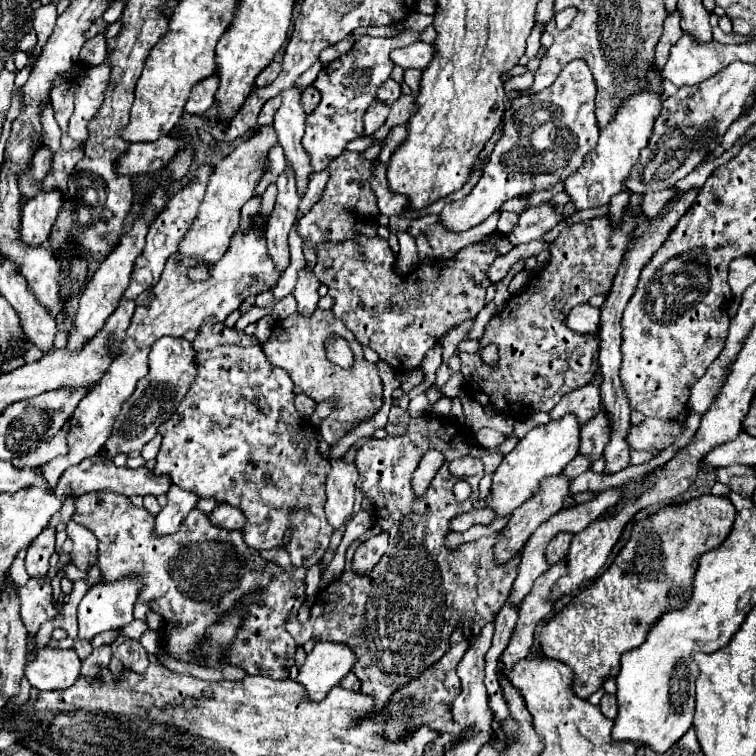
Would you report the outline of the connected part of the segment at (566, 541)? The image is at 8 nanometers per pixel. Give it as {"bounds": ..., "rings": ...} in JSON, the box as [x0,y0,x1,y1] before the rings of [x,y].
{"bounds":[546,534,572,564],"rings":[[[560,534],[556,536],[548,548],[546,548],[546,560],[548,564],[556,564],[558,560],[564,560],[566,554],[568,554],[568,548],[570,548],[570,542],[572,542],[572,534]]]}

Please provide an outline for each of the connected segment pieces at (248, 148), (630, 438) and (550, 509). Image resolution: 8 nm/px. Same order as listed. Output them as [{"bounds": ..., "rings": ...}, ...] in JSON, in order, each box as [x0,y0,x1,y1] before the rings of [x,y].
[{"bounds":[180,126,278,280],"rings":[[[274,126],[258,128],[248,140],[244,140],[230,156],[226,156],[214,170],[214,176],[208,182],[206,196],[200,204],[200,212],[184,240],[180,242],[180,252],[192,256],[198,266],[188,272],[192,280],[206,280],[208,278],[208,264],[214,264],[224,256],[230,246],[230,238],[240,224],[240,208],[254,196],[254,190],[264,176],[264,164],[268,162],[268,152],[272,146],[278,144],[278,136]]]},{"bounds":[626,418,686,452],"rings":[[[646,418],[640,426],[632,426],[628,430],[626,442],[630,450],[656,450],[662,452],[668,446],[674,444],[678,436],[686,430],[686,422],[678,420],[656,420],[656,418]]]},{"bounds":[496,476,568,562],"rings":[[[552,476],[552,480],[544,480],[540,484],[540,492],[532,496],[532,500],[526,500],[516,512],[512,512],[508,526],[502,530],[498,542],[496,542],[496,560],[506,562],[510,560],[532,536],[532,532],[548,520],[548,516],[554,516],[562,504],[568,492],[568,480],[560,476]]]}]

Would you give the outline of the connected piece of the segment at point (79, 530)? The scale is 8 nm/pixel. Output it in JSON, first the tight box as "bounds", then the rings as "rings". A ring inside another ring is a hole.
{"bounds":[66,520,96,572],"rings":[[[74,520],[66,524],[66,534],[72,540],[72,552],[68,554],[72,564],[86,572],[90,566],[96,564],[96,536]]]}

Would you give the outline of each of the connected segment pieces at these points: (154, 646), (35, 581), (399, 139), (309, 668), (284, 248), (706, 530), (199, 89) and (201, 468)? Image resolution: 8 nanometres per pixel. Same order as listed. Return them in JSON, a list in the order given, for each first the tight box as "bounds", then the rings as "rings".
[{"bounds":[140,630,160,654],"rings":[[[146,630],[146,632],[142,634],[140,642],[142,642],[142,646],[144,646],[150,654],[156,654],[156,652],[160,650],[160,642],[158,642],[158,636],[156,636],[154,630]]]},{"bounds":[18,578,60,632],"rings":[[[30,578],[30,582],[18,590],[20,616],[28,632],[38,632],[48,620],[60,616],[56,602],[52,600],[52,588],[46,578]]]},{"bounds":[378,126,408,164],"rings":[[[394,126],[394,128],[390,130],[390,134],[386,136],[386,142],[384,142],[384,148],[382,148],[378,160],[380,160],[382,164],[388,164],[388,162],[390,162],[390,156],[392,156],[392,154],[396,152],[396,148],[406,140],[406,136],[408,136],[406,126]]]},{"bounds":[296,642,356,700],"rings":[[[318,642],[300,668],[296,682],[300,682],[312,700],[324,700],[328,692],[352,672],[356,654],[350,646],[340,642]]]},{"bounds":[268,168,302,268],"rings":[[[286,168],[280,174],[276,186],[278,186],[278,198],[272,210],[272,220],[268,224],[268,250],[272,252],[276,264],[280,264],[280,268],[286,268],[290,264],[288,234],[294,226],[302,194],[296,188],[296,176],[292,168]]]},{"bounds":[540,494,736,698],"rings":[[[706,494],[700,498],[692,498],[690,502],[670,504],[660,508],[656,514],[650,514],[648,518],[632,526],[630,540],[618,552],[610,568],[602,576],[598,576],[588,588],[578,592],[572,598],[572,602],[542,628],[540,646],[544,656],[558,658],[560,662],[572,668],[574,692],[580,698],[588,698],[598,688],[602,688],[602,684],[608,678],[616,678],[620,656],[644,644],[648,628],[652,628],[666,612],[672,612],[688,604],[692,596],[692,580],[698,570],[700,556],[712,548],[718,548],[728,538],[734,520],[736,520],[736,508],[732,506],[732,502],[726,496],[714,496],[714,494]]]},{"bounds":[184,74,220,116],"rings":[[[214,74],[208,80],[202,80],[200,84],[196,84],[196,88],[192,90],[192,96],[188,98],[188,104],[184,106],[184,110],[190,112],[190,114],[198,114],[198,116],[206,114],[206,110],[216,102],[214,94],[218,90],[218,84],[220,84],[218,74]]]},{"bounds":[153,322,334,568],"rings":[[[222,322],[202,324],[198,338],[192,342],[200,354],[200,374],[192,382],[188,396],[178,404],[172,420],[164,422],[158,432],[162,434],[160,451],[153,472],[156,476],[170,476],[174,484],[200,498],[214,498],[240,508],[246,516],[242,538],[250,548],[268,550],[280,546],[284,528],[296,528],[288,554],[296,568],[310,568],[320,562],[334,528],[324,516],[326,504],[326,476],[330,460],[322,456],[316,444],[314,428],[302,420],[294,406],[294,382],[290,376],[272,366],[254,336],[226,328]]]}]

